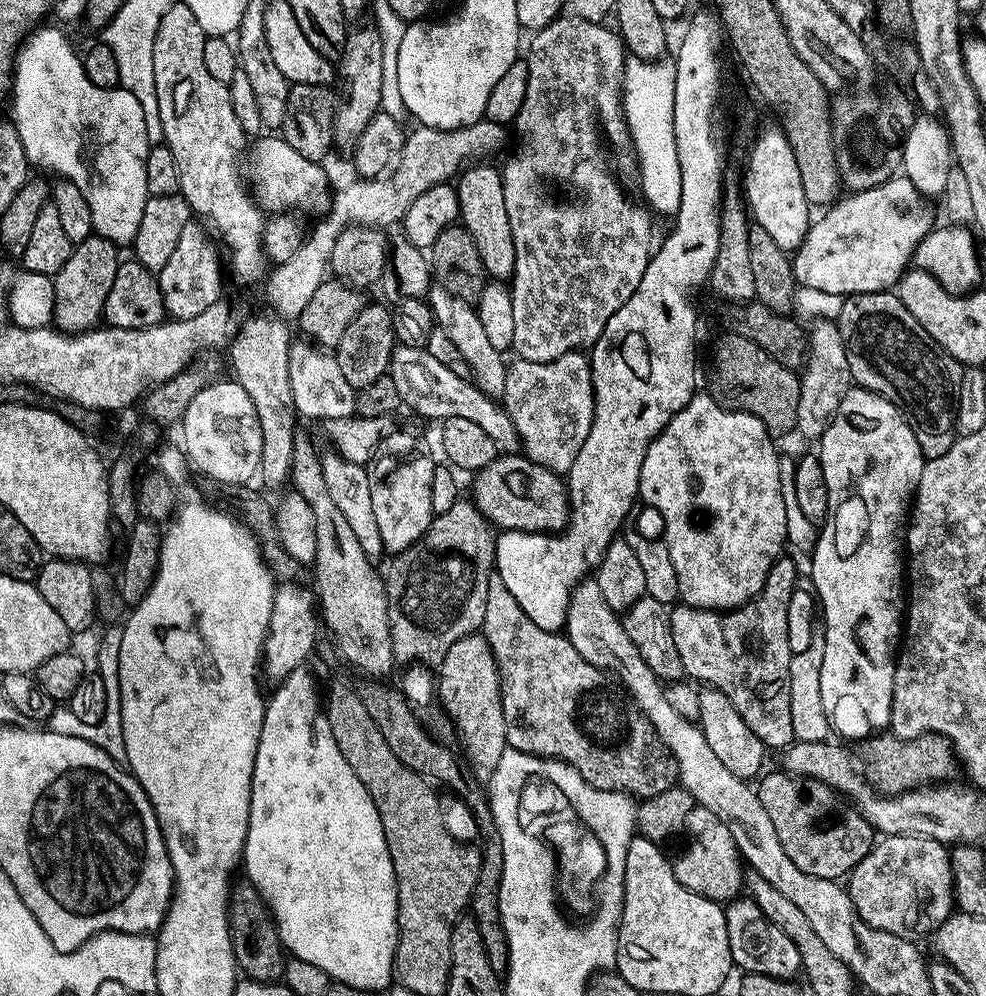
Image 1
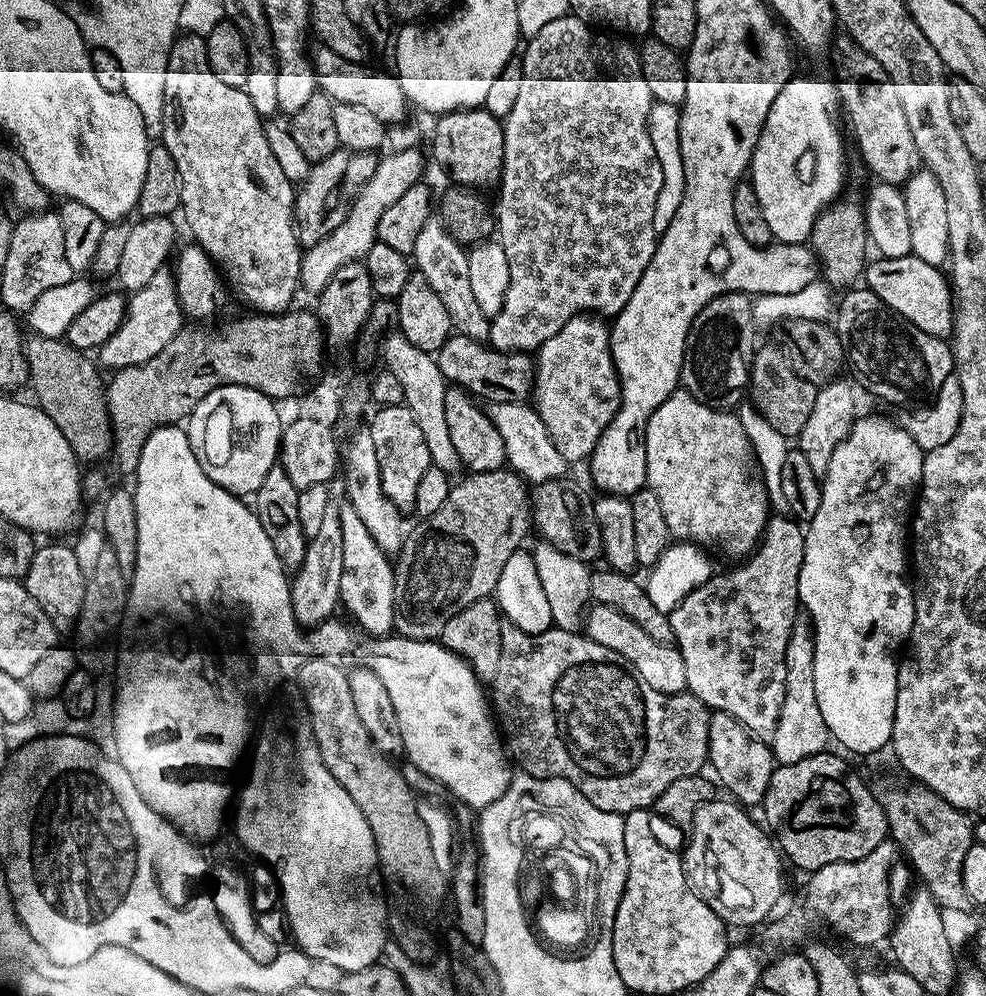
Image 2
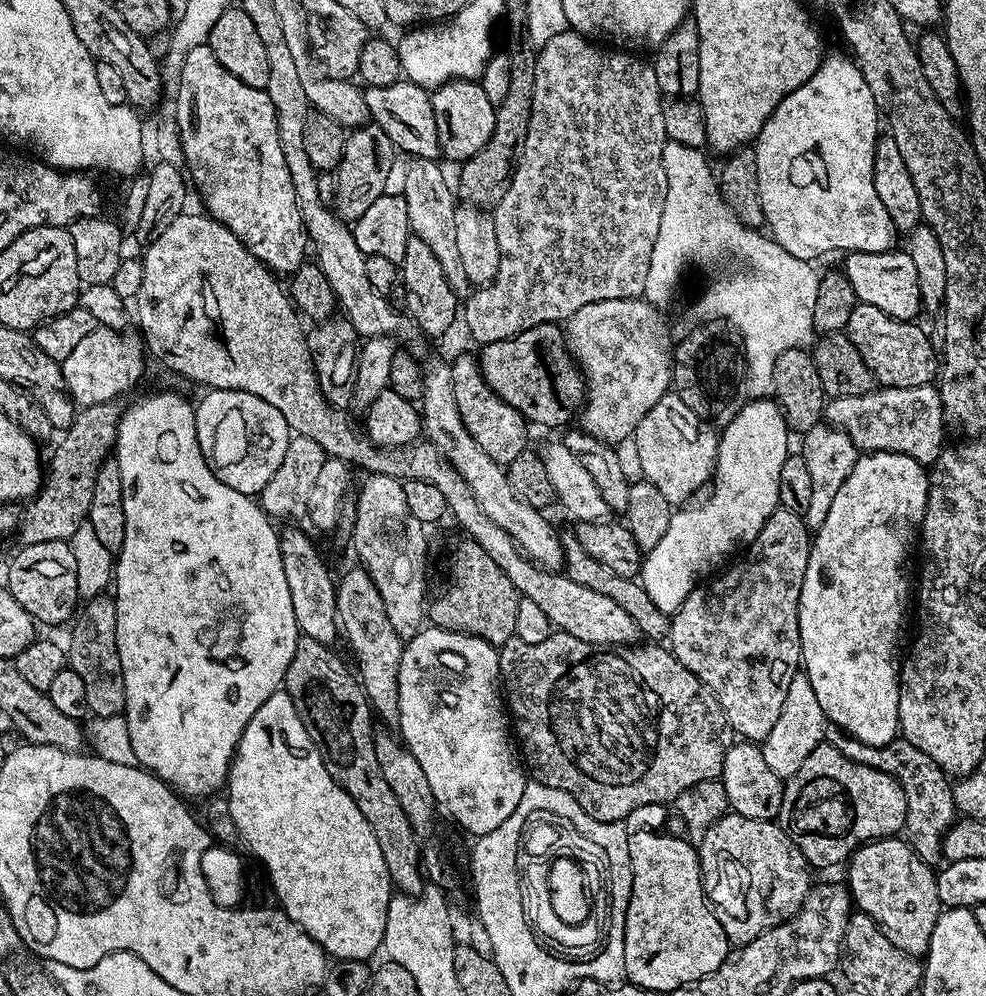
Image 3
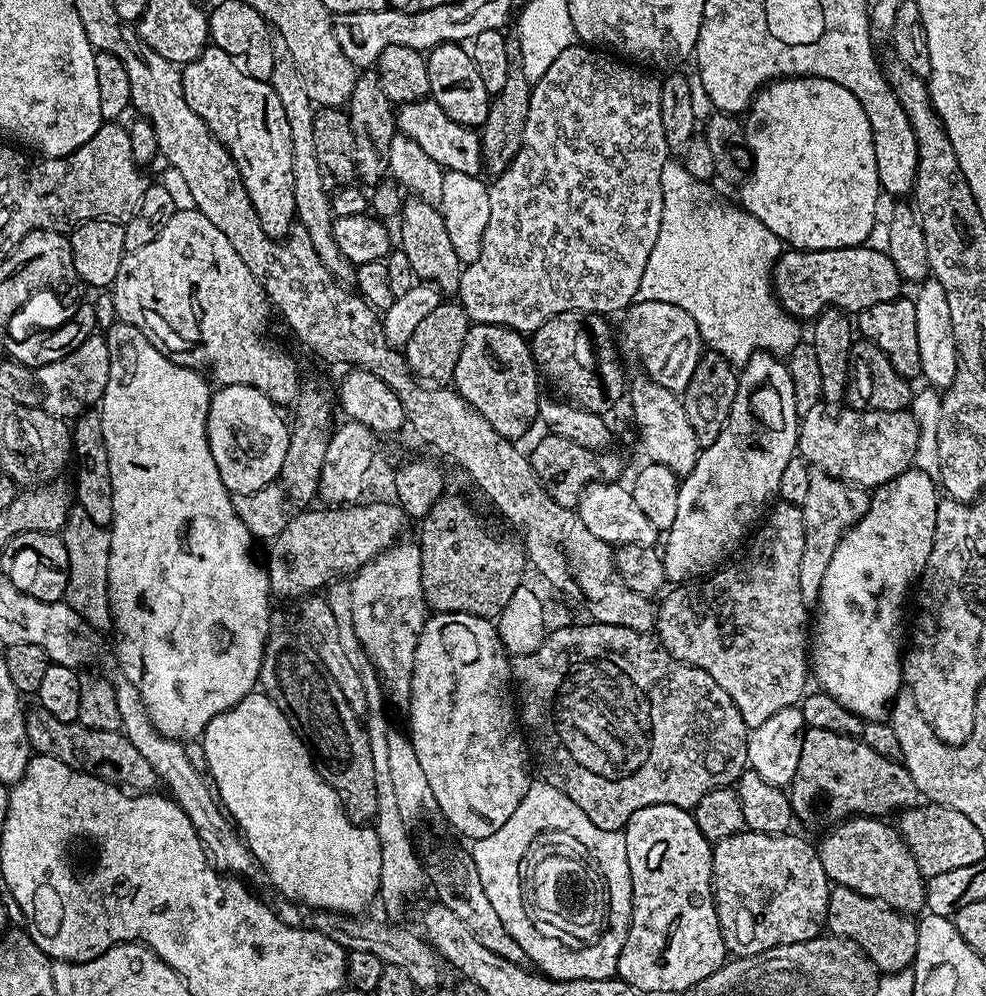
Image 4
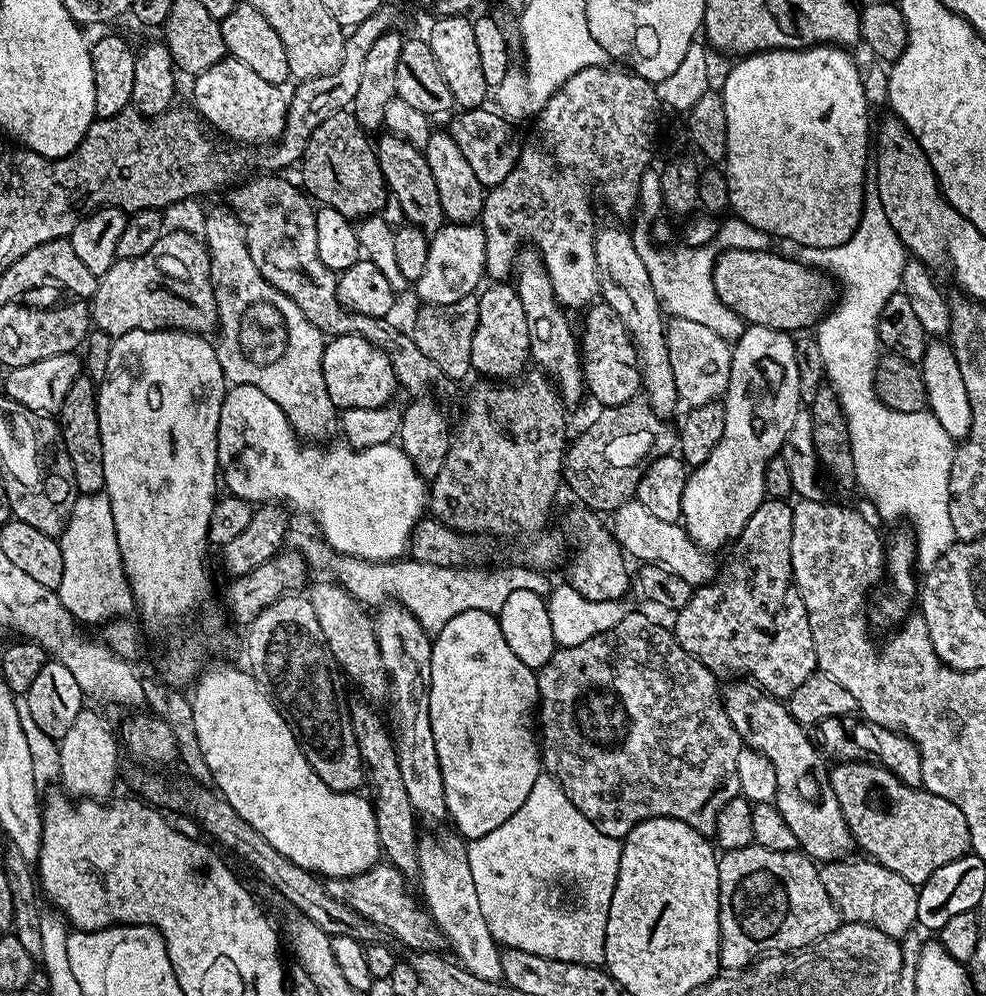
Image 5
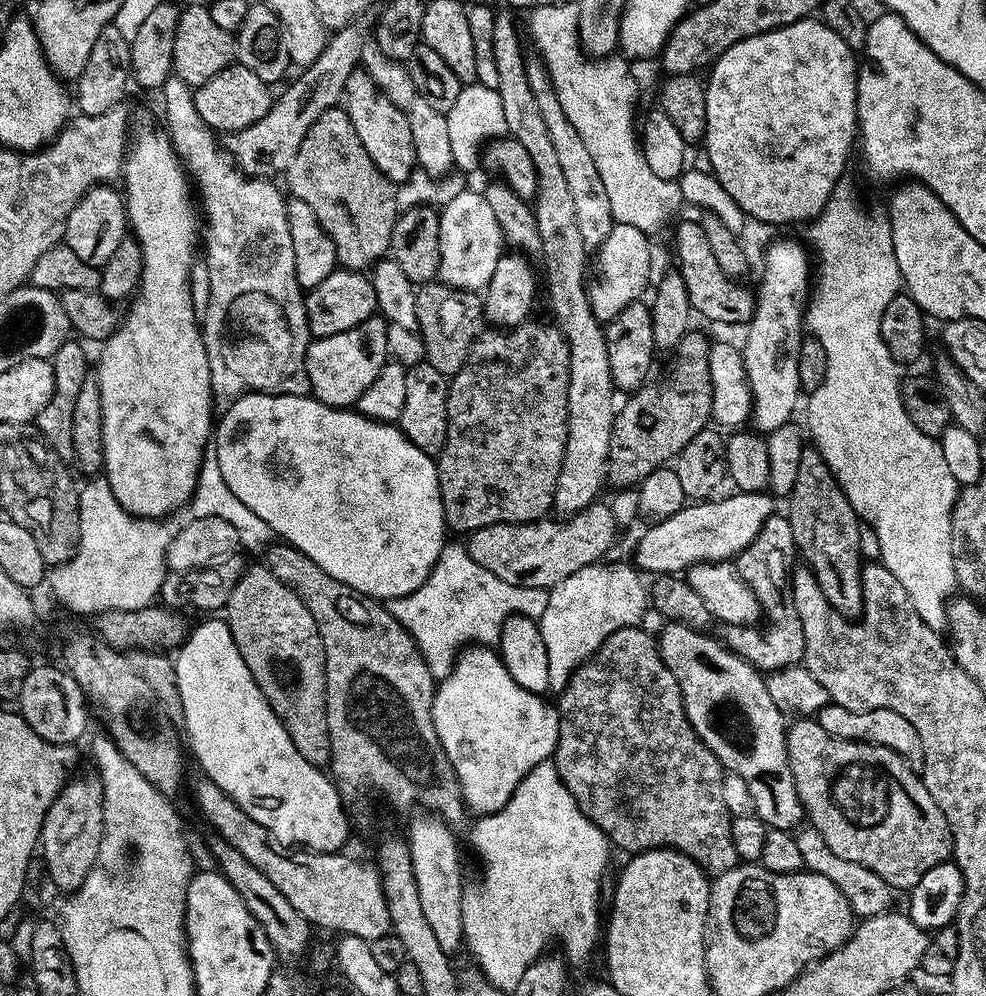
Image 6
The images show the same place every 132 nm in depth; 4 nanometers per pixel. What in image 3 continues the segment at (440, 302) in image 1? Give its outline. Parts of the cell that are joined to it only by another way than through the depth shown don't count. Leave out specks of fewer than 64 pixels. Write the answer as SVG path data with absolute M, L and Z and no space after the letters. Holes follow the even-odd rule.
M415 157L408 162L403 192L407 208L407 222L409 231L426 242L430 250L437 255L443 276L450 283L451 289L458 296L464 296L469 293L472 285L466 278L459 249L457 249L455 210L458 202L453 187L451 190L440 166L437 161L420 157Z

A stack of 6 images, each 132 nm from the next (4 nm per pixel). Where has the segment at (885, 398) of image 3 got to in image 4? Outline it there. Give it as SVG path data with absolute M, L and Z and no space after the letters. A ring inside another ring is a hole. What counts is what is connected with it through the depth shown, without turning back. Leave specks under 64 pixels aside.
M821 402L799 417L798 423L800 435L796 438L796 446L799 455L813 469L865 490L875 490L908 471L920 444L920 427L908 410L869 412Z

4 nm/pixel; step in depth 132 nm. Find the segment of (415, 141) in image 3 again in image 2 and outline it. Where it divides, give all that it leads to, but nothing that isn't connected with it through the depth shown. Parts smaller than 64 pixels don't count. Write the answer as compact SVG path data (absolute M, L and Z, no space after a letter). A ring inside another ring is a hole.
M323 46L317 47L317 52L314 51L310 56L310 63L316 69L316 82L319 91L324 92L332 97L337 104L349 104L350 106L362 106L365 110L370 110L370 114L374 114L386 126L401 125L409 119L408 111L410 105L408 95L402 90L400 85L400 77L388 72L371 72L368 66L364 64L352 64L346 58L342 58L338 54L334 54L334 50Z

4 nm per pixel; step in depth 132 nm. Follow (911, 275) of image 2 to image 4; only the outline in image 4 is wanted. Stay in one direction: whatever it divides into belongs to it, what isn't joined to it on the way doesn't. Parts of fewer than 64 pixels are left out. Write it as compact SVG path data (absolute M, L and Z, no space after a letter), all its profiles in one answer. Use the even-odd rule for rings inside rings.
M869 246L831 248L817 252L784 250L772 270L772 290L781 306L797 318L815 318L826 308L859 314L878 302L901 295L902 281L887 251Z

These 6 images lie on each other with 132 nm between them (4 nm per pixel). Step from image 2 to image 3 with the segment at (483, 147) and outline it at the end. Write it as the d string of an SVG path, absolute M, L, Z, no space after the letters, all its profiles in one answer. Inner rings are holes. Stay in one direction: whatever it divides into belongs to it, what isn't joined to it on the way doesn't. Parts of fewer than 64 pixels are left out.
M451 80L441 84L431 93L434 106L434 126L438 126L438 142L441 157L446 161L469 160L486 142L490 142L490 134L494 134L494 122L497 105L486 98L486 90L476 80Z

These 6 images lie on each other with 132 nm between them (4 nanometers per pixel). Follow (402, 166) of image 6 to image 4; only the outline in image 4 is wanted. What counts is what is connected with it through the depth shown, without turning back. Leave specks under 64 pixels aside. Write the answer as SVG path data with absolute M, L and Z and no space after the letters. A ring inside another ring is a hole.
M419 198L405 199L400 205L399 222L398 250L410 258L410 266L414 266L417 281L433 284L444 294L459 293L462 265L446 232L446 222L439 207Z

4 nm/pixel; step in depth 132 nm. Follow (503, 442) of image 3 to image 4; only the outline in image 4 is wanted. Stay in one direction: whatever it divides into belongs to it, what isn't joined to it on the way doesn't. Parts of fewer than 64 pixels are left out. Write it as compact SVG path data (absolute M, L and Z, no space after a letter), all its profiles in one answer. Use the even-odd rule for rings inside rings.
M472 324L466 334L466 342L462 342L462 354L458 354L458 366L454 366L454 374L451 383L456 393L470 406L502 434L502 438L513 442L520 442L520 439L528 432L528 427L537 423L540 415L540 393L541 377L538 375L536 360L532 357L532 345L521 333L513 328L503 328L497 324Z

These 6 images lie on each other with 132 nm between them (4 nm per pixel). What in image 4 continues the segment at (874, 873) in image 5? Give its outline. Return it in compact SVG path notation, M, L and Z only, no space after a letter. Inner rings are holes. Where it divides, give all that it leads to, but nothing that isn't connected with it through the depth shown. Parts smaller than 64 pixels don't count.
M836 886L828 893L827 931L860 947L881 974L902 971L915 964L918 950L916 925L917 921L911 915L896 912L888 904L866 898L849 888Z

